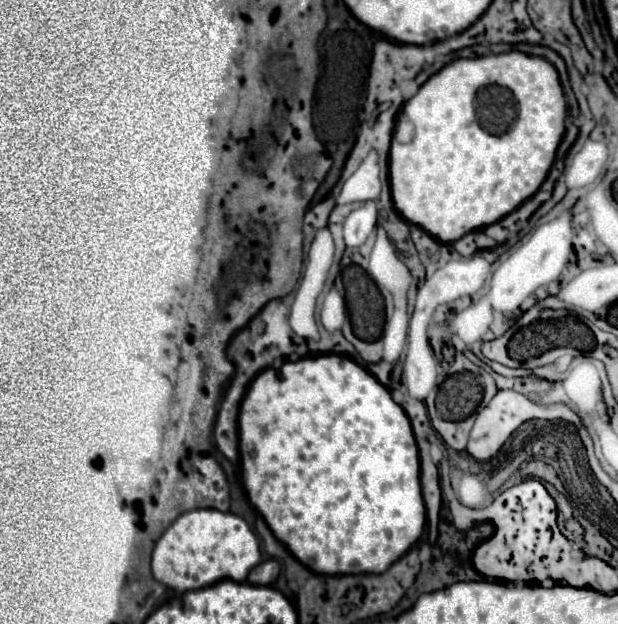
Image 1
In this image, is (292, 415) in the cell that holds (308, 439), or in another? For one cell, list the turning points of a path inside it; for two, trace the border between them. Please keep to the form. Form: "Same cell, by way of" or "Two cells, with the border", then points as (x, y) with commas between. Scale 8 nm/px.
Same cell, by way of (303, 422)

